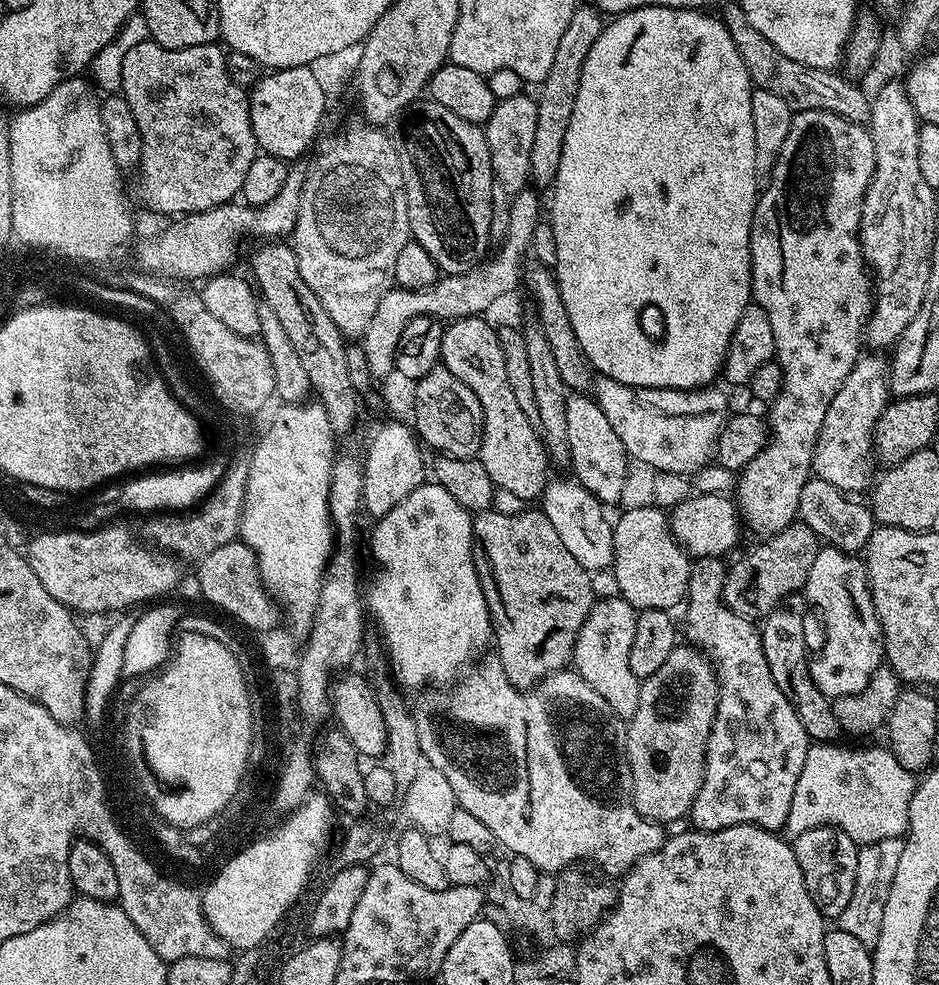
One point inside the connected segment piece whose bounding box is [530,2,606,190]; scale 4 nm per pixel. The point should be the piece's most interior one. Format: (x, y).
(558, 91)

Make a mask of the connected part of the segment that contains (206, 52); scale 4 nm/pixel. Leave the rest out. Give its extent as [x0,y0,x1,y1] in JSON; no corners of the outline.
[120,38,258,214]

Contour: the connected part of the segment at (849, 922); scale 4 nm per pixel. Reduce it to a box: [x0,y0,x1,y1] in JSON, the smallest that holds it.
[838,839,905,950]

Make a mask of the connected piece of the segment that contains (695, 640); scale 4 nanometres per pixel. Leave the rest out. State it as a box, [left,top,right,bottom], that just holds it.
[682,558,810,832]

